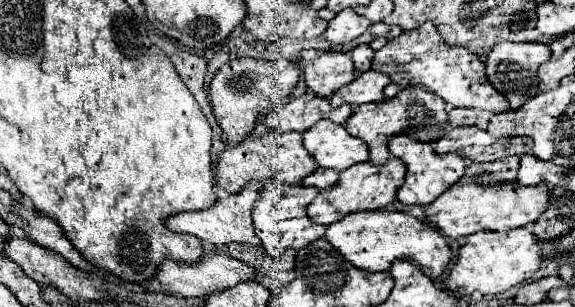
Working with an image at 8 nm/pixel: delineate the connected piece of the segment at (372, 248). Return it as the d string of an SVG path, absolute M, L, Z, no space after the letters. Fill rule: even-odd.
M357 212L347 214L341 222L335 222L327 228L325 238L339 250L353 266L367 272L387 272L395 260L415 262L431 280L437 280L453 260L453 250L449 238L439 234L433 228L427 228L417 218L405 212Z

